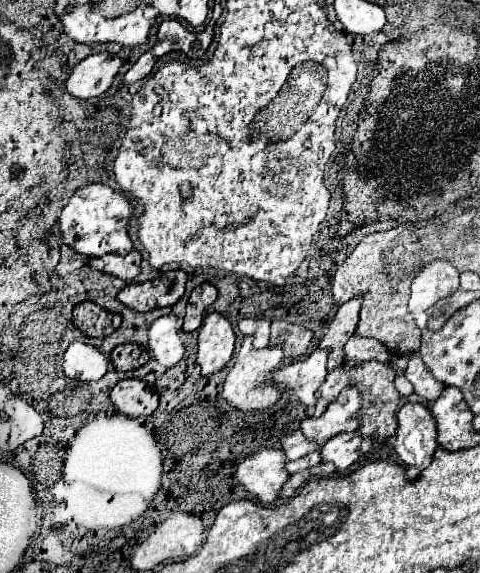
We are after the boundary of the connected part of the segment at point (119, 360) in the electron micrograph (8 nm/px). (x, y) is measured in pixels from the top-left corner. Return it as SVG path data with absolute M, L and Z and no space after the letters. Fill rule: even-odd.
M119 344L111 352L111 362L117 372L129 372L143 366L149 360L149 354L139 344Z

